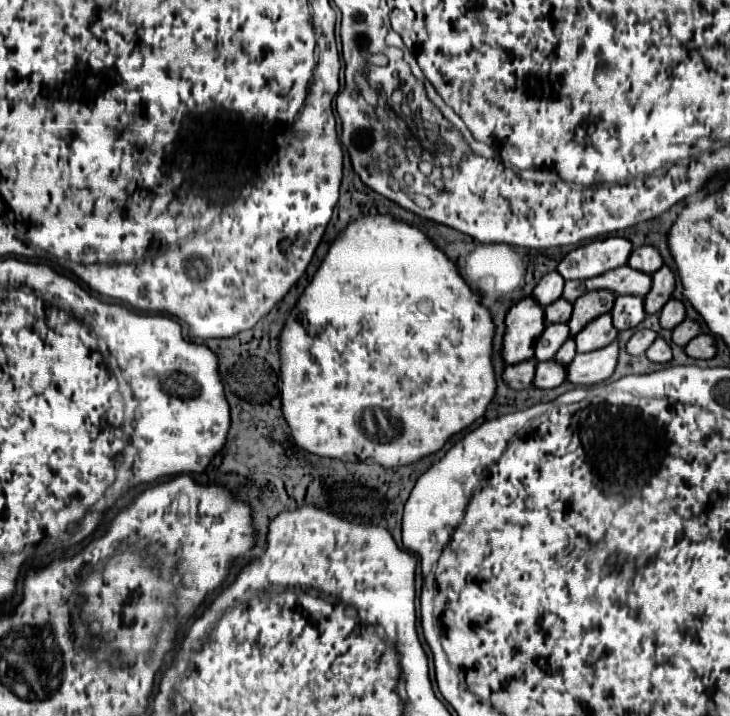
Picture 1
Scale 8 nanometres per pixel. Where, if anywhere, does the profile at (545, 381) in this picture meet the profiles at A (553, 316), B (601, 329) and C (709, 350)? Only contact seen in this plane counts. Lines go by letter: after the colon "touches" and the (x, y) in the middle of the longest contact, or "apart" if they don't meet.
A: apart
B: apart
C: apart

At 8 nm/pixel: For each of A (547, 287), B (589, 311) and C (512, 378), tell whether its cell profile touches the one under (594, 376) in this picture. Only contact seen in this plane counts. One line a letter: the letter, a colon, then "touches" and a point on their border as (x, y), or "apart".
A: apart
B: apart
C: apart

